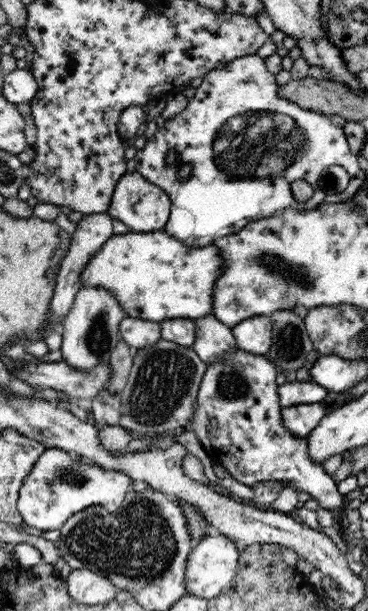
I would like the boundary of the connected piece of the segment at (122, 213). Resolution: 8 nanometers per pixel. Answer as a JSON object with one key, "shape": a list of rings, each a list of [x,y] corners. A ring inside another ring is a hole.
{"shape":[[[135,171],[121,176],[113,190],[109,210],[105,213],[111,219],[115,218],[124,222],[133,232],[153,232],[153,230],[163,231],[169,220],[169,212],[171,212],[169,195],[161,187],[155,186],[142,174]]]}

